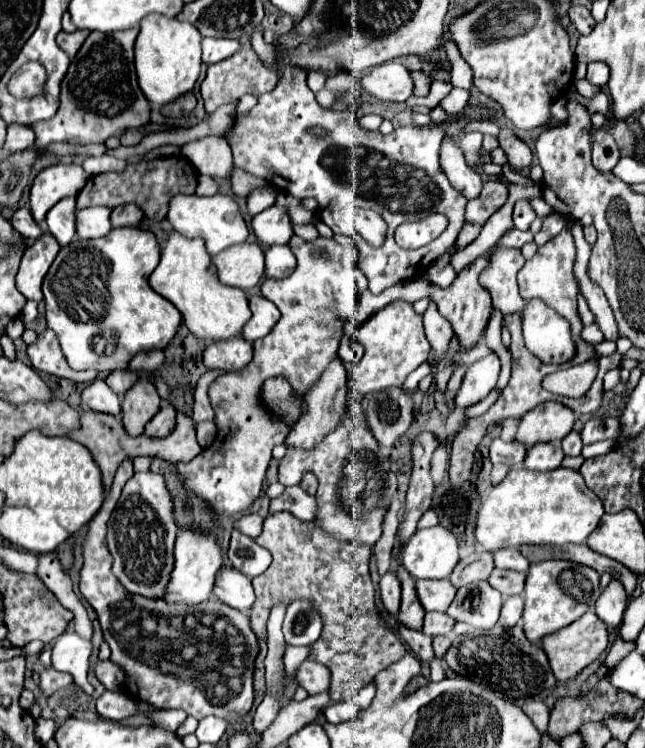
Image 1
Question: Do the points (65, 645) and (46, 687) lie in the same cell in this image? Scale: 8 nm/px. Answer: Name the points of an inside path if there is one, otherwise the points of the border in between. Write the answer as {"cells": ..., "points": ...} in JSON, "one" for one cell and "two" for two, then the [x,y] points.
{"cells":"two","points":[[51,666],[53,666],[57,671],[71,674],[72,678],[74,679],[75,687]]}

